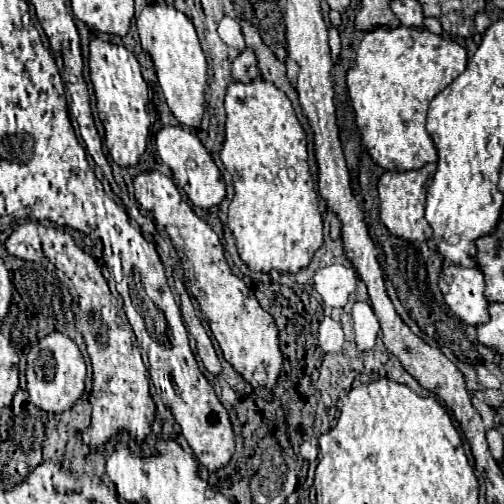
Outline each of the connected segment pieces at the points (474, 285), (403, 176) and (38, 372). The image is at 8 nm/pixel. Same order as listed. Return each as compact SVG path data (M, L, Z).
M444 265L440 273L440 291L452 313L466 325L478 327L490 319L484 297L484 275L476 267Z
M426 163L424 169L402 171L402 173L386 171L380 177L378 181L380 219L396 237L402 237L406 241L426 241L432 237L432 227L424 219L424 199L426 199L426 189L432 183L434 173L436 173L436 163Z
M62 333L46 335L28 353L28 365L26 365L28 393L30 401L42 411L64 413L72 409L84 393L84 379L86 379L86 363L82 359L82 353L76 347L76 343Z

